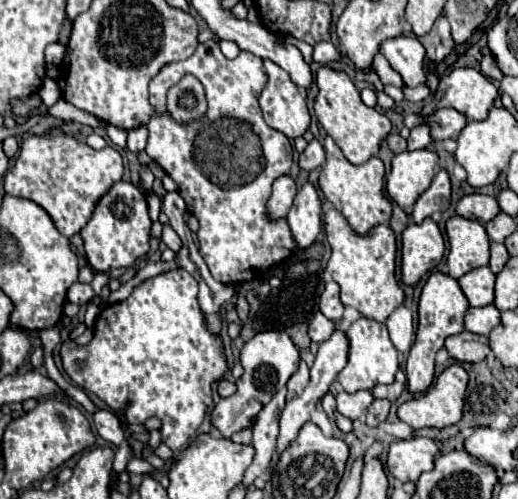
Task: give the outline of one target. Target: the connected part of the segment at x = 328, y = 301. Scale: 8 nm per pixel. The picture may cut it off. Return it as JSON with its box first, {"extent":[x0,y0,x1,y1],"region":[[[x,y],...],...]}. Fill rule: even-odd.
{"extent":[318,280,344,320],"region":[[[332,280],[326,282],[326,288],[318,300],[320,312],[330,320],[340,320],[344,314],[344,304],[340,302],[340,286]]]}

